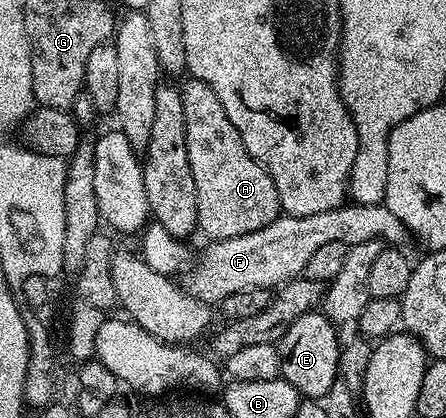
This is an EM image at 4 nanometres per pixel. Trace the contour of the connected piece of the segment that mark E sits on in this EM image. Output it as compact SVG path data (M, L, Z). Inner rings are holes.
M320 310L309 311L295 321L279 340L281 352L281 378L286 379L297 394L306 400L320 401L339 382L341 343L337 339L338 328Z

